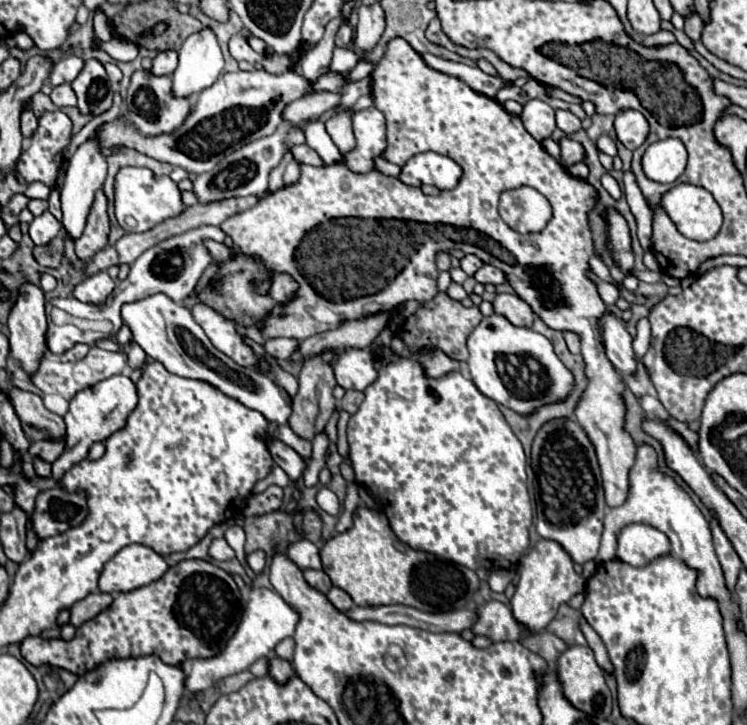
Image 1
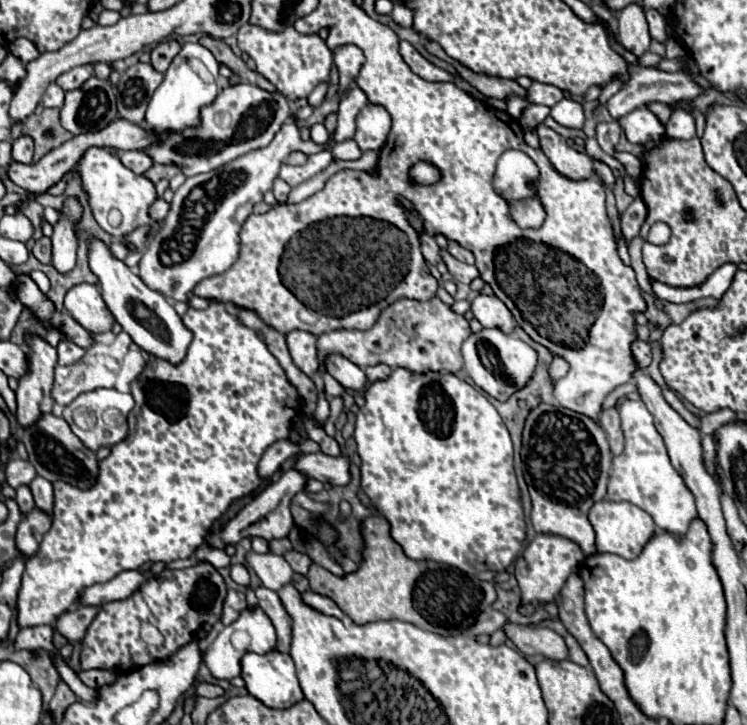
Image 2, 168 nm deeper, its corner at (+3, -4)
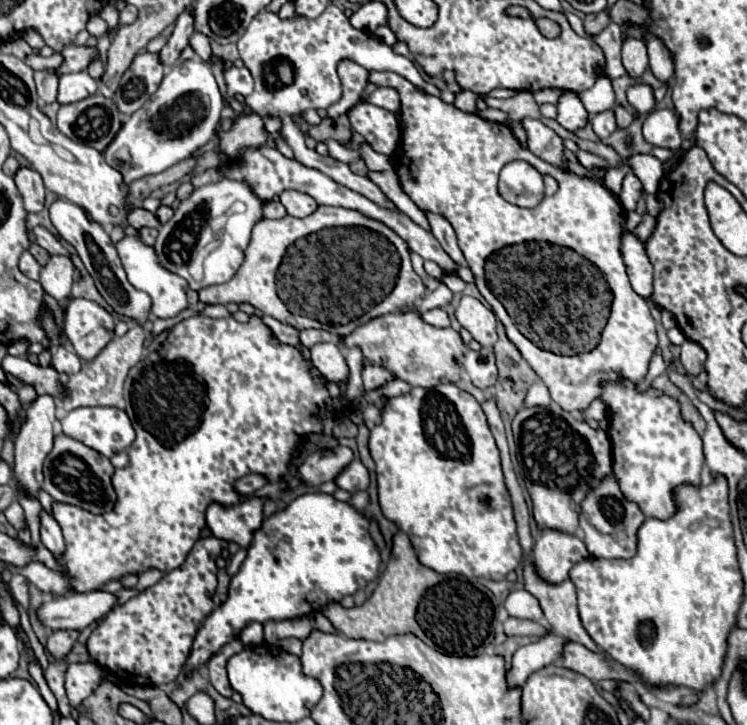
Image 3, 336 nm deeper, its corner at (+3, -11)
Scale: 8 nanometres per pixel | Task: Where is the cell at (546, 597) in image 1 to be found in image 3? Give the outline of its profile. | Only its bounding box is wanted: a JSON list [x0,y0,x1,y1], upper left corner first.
[532,530,588,584]

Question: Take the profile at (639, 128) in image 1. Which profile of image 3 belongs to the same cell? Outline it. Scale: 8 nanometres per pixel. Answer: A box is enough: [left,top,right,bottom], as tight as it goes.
[642,110,682,154]

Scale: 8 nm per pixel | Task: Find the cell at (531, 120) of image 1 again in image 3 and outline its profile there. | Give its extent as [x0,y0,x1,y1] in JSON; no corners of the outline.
[374,26,398,47]

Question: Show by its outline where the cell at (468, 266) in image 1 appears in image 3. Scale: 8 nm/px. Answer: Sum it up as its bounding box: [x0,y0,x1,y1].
[426,214,468,266]

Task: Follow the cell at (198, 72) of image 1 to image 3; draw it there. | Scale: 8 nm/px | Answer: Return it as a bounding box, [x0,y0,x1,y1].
[104,58,222,184]

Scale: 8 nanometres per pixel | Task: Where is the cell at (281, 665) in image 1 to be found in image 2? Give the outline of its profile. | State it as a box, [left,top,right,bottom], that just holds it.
[242,649,304,709]

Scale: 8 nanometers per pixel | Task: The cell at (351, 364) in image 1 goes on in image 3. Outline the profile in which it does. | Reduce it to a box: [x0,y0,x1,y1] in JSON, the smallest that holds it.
[310,342,348,382]

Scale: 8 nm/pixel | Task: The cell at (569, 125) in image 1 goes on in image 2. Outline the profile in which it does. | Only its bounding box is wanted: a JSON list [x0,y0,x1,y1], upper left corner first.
[550,99,584,129]

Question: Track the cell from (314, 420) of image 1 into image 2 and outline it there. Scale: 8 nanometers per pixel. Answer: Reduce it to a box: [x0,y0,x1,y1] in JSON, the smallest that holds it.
[318,297,470,373]

